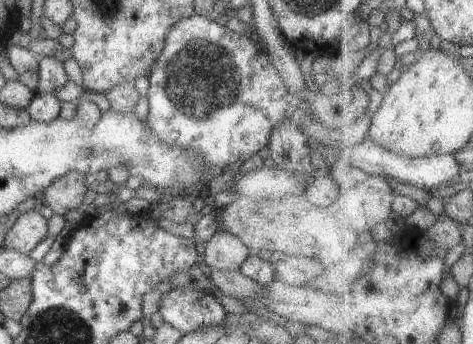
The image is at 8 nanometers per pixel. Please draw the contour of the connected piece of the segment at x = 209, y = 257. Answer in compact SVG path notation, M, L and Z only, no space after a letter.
M220 228L206 240L202 264L223 273L239 271L242 262L248 257L248 252L246 246L236 236Z

